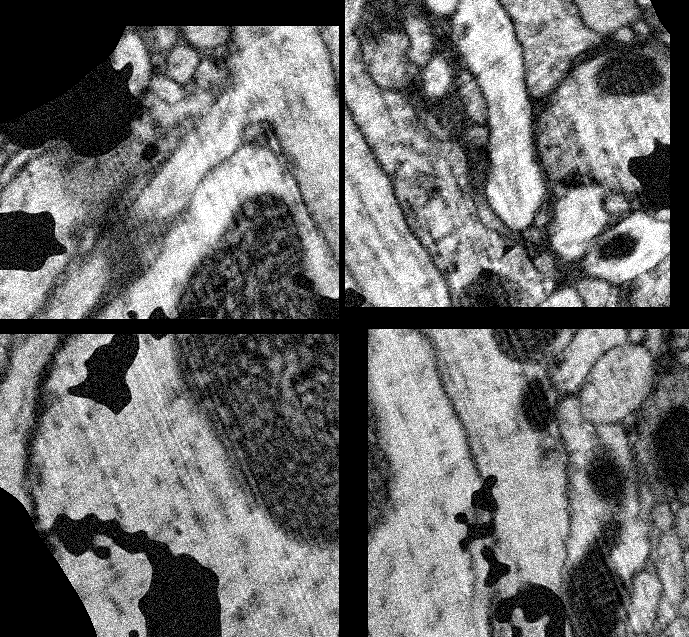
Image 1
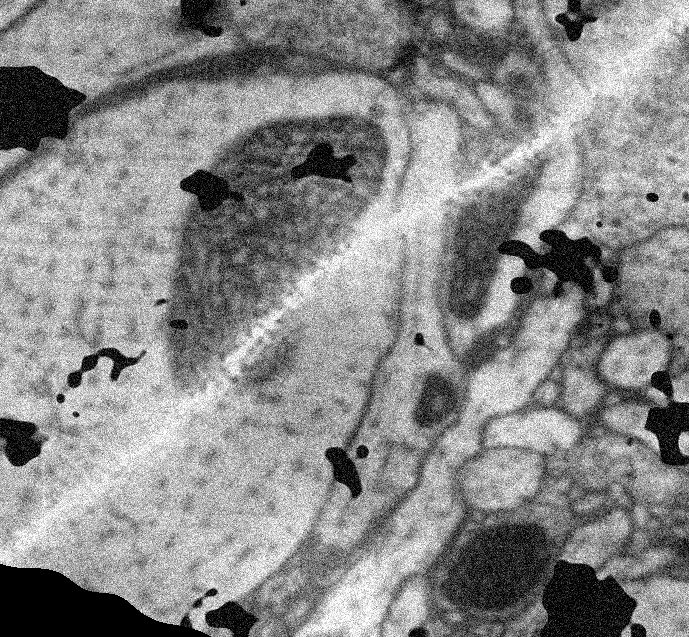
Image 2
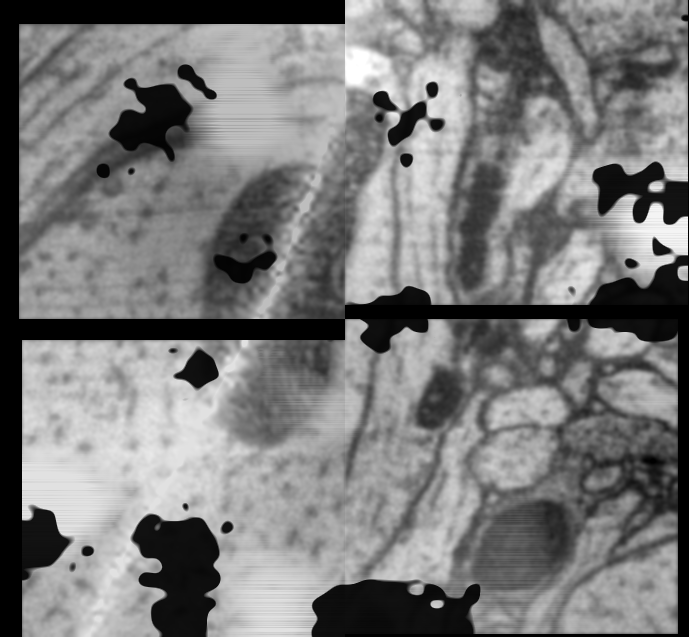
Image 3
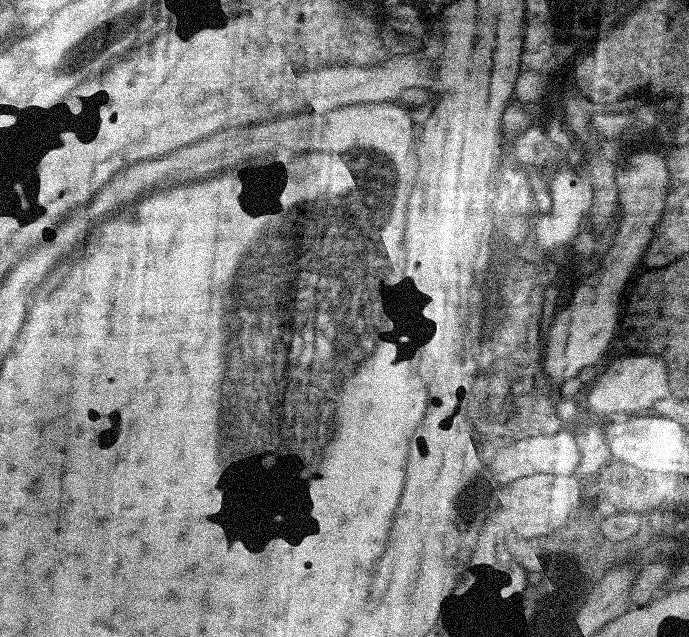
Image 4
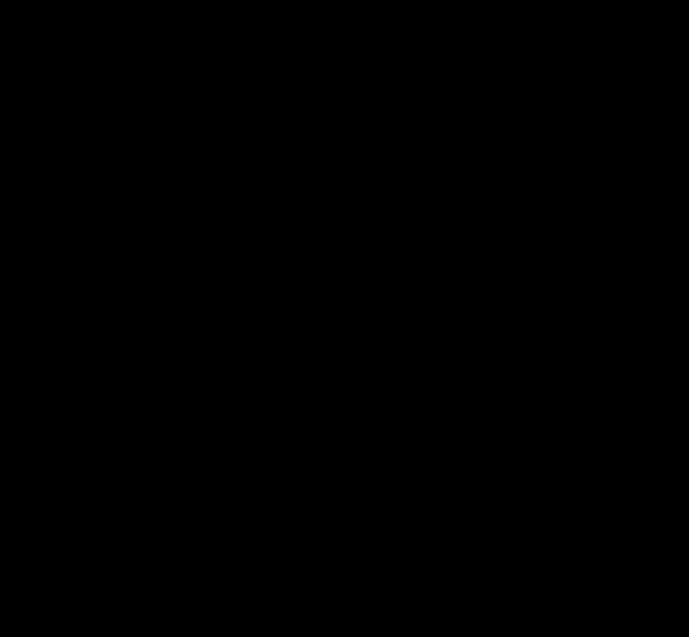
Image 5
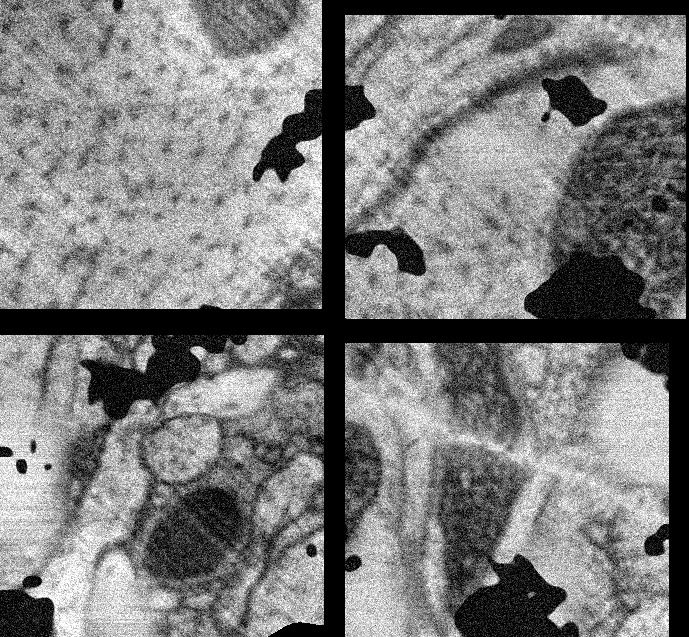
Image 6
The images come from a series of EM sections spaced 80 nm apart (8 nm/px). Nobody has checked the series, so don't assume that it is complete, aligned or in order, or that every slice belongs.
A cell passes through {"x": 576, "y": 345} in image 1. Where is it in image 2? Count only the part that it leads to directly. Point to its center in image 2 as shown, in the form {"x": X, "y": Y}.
{"x": 549, "y": 431}

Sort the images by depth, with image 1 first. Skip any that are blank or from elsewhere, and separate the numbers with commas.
1, 4, 3, 2, 6

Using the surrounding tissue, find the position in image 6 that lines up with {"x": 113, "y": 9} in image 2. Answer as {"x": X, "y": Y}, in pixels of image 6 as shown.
{"x": 447, "y": 29}

